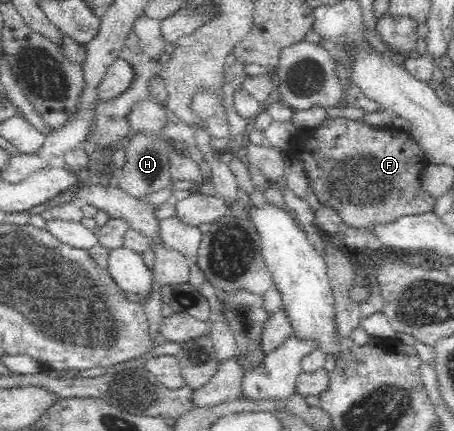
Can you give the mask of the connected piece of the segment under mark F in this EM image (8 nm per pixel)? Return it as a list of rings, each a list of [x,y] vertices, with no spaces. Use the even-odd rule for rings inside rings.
[[[328,116],[319,128],[311,129],[306,135],[314,138],[313,141],[316,142],[312,157],[319,155],[317,162],[313,165],[301,160],[308,177],[309,187],[313,188],[320,206],[332,208],[347,227],[371,229],[377,224],[391,223],[403,215],[433,210],[435,197],[423,191],[420,183],[421,171],[429,161],[407,131],[375,128],[367,126],[367,123],[362,120]]]

